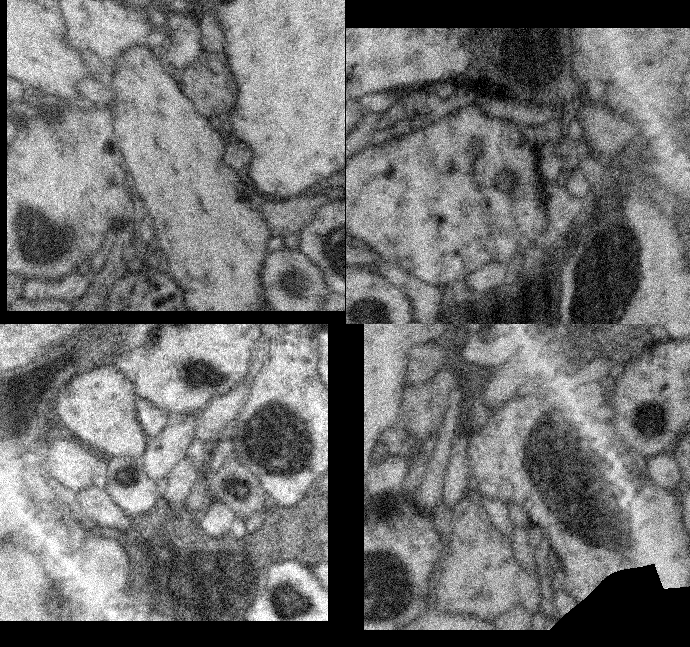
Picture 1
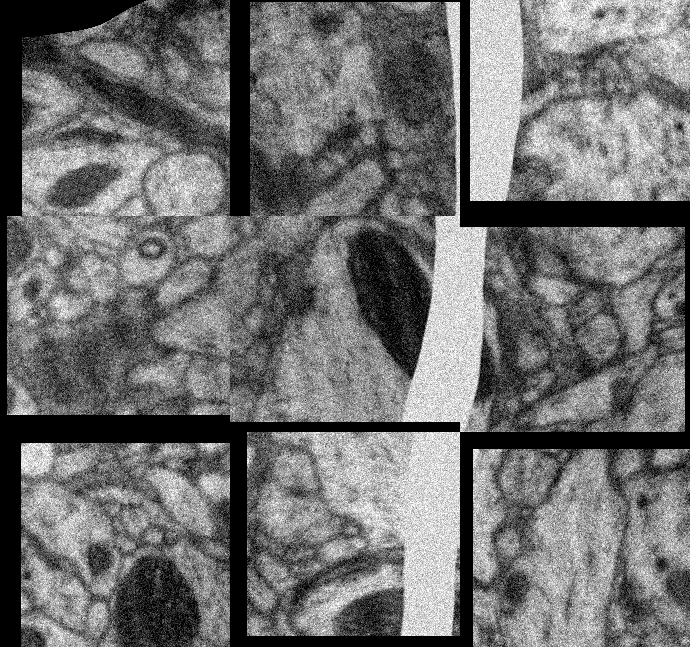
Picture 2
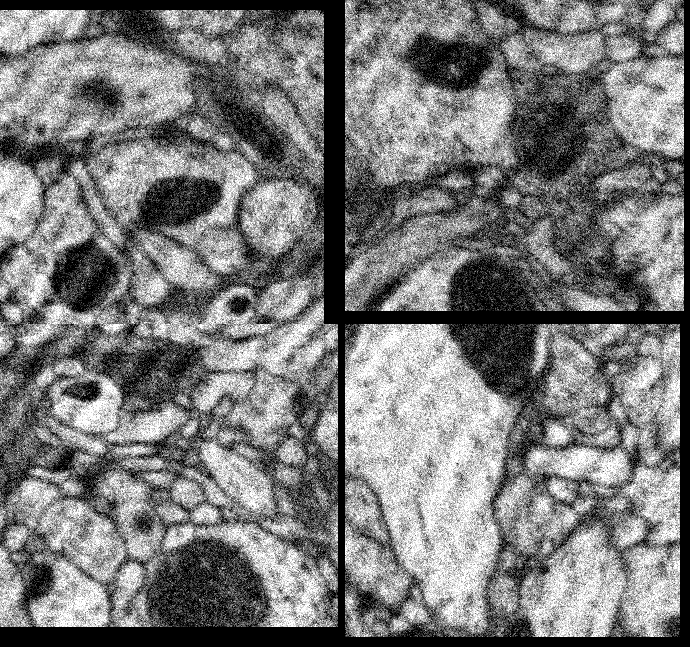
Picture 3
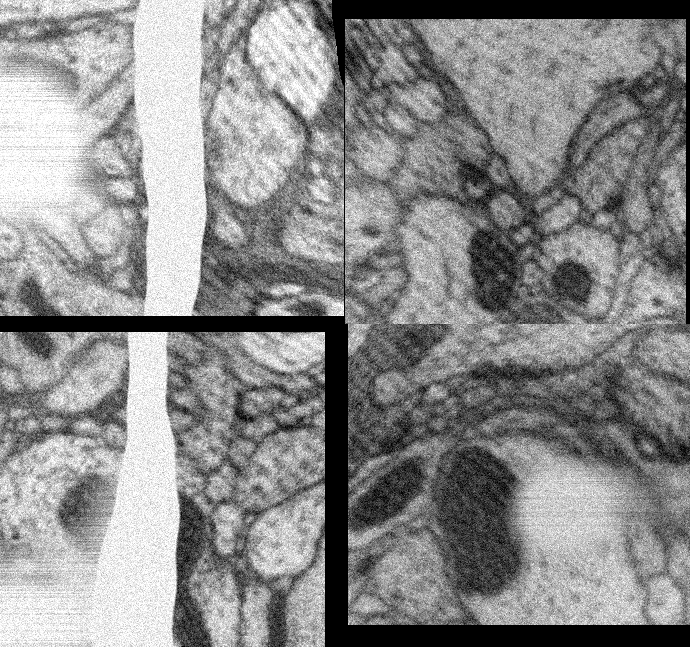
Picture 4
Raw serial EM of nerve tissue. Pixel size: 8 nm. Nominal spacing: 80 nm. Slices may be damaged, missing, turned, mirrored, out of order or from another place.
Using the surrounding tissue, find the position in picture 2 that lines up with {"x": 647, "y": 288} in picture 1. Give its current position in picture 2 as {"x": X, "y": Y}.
{"x": 359, "y": 327}

